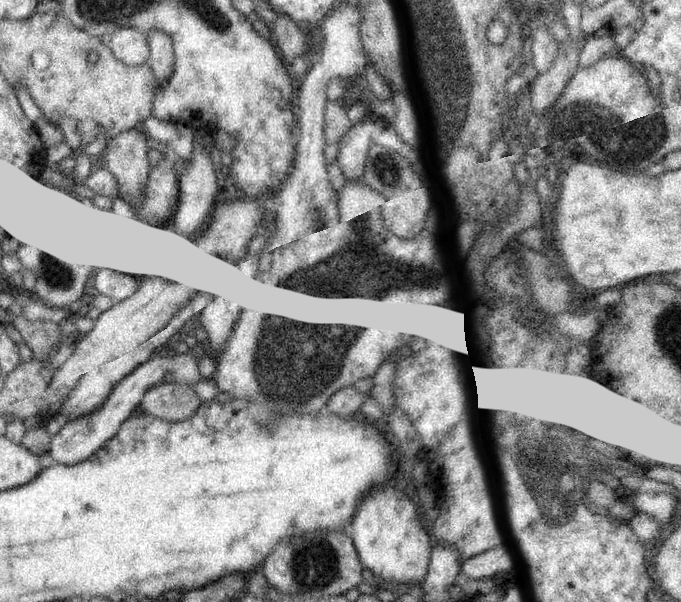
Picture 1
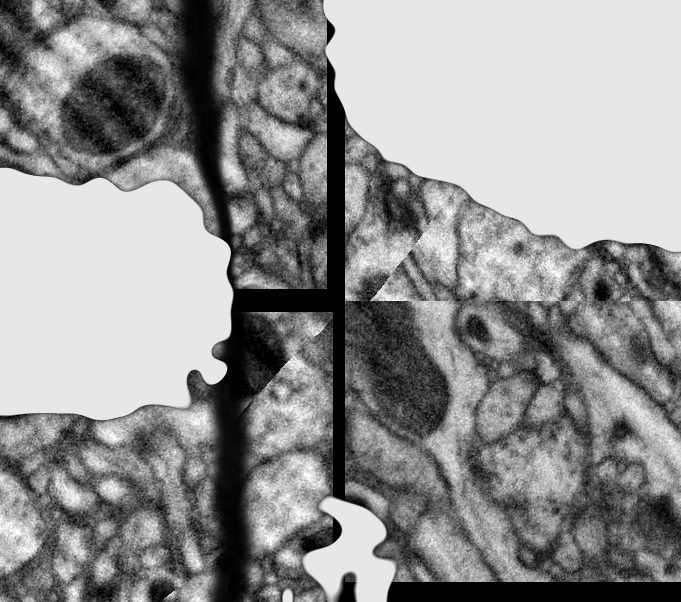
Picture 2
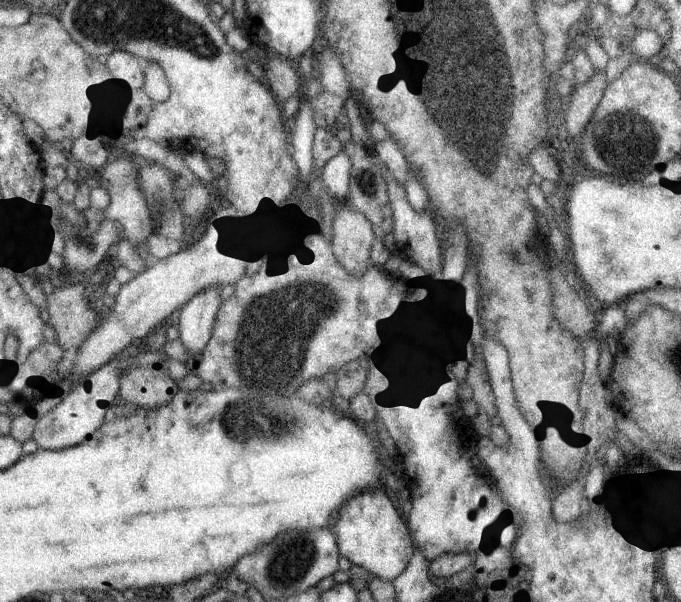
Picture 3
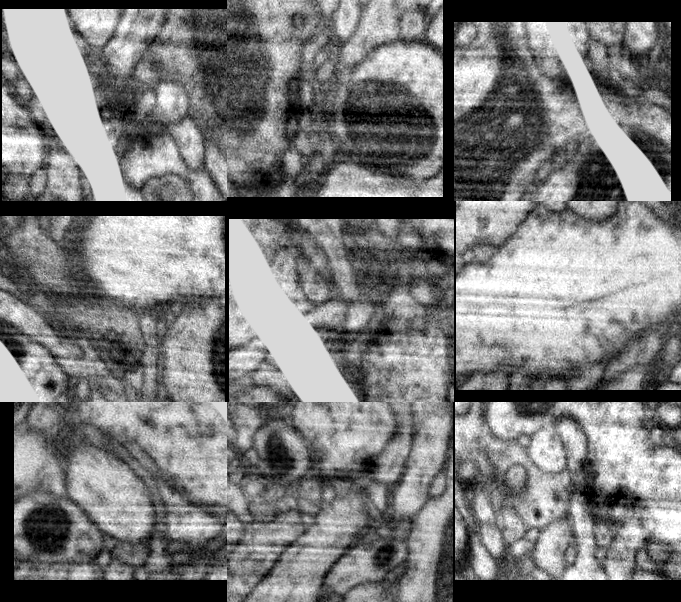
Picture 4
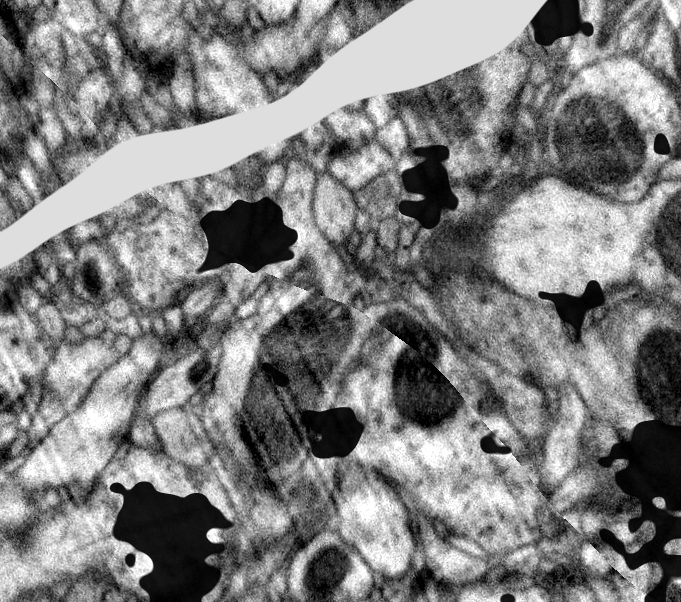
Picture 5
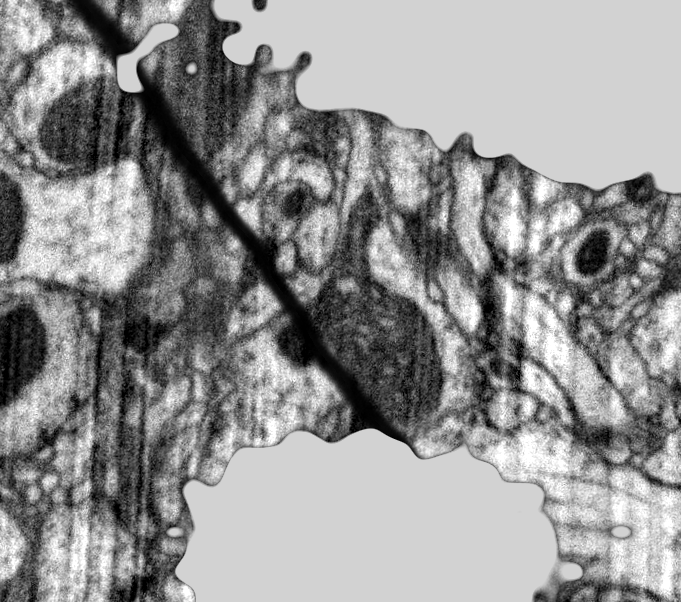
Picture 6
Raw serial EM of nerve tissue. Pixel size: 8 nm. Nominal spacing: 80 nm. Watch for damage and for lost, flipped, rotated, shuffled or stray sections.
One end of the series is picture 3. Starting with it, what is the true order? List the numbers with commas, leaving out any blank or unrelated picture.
3, 1, 6, 4, 5, 2

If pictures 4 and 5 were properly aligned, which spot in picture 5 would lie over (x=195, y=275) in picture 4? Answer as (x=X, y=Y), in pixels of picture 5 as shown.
(x=629, y=275)

